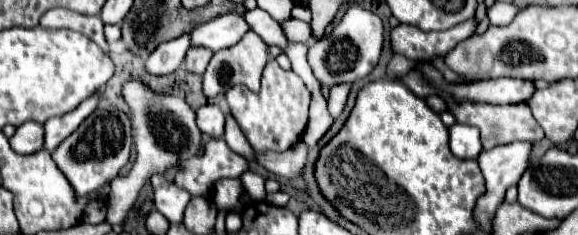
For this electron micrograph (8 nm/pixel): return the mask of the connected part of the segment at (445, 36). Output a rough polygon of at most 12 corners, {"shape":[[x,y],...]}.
{"shape":[[477,17],[447,31],[425,33],[401,23],[391,29],[391,51],[431,61],[471,37]]}

